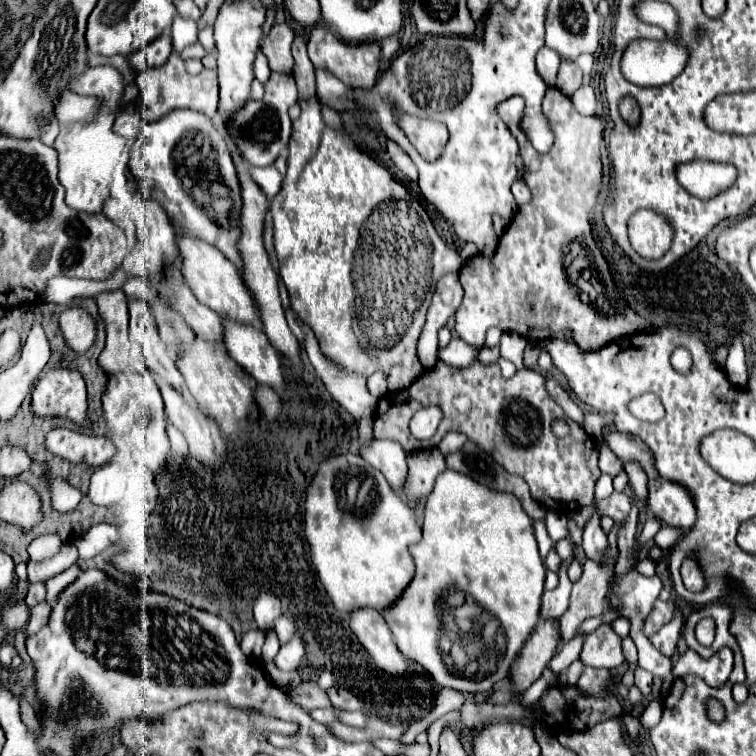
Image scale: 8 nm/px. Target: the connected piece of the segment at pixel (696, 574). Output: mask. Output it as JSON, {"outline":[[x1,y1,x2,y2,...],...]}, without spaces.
{"outline":[[685,560,685,562,683,562,681,576,683,576,683,584,685,584,689,590,693,590,693,592,697,592,697,590,701,590,701,588,705,586,705,582,703,582,703,572,701,572,701,568,697,566,695,560]]}

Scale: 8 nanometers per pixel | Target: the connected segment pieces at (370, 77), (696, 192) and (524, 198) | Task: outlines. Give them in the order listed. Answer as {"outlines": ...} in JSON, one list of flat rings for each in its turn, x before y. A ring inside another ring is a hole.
{"outlines":[[[319,24,309,30,309,42,307,52,315,68,323,68,331,72,335,78,345,82,349,88,361,88,369,90,375,86,375,78,379,72,379,46,377,44,361,44,361,46,347,46,341,40,337,40,327,26]],[[685,162,677,166,677,182,697,198,711,198,715,192,729,188,735,182,735,168,731,164]],[[519,178,519,180,515,180,515,184,513,184,513,196,515,196,515,202,519,204,519,206,523,206,523,204,527,204,529,200,531,200,531,190,529,190,529,186]]]}

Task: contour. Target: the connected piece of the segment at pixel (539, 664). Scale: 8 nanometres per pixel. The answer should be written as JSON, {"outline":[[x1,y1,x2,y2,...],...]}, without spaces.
{"outline":[[547,620,541,622,531,636,527,638,527,644,521,650,521,656,511,666,511,682,517,690,527,690,543,672,543,668,553,658,559,644,559,632,557,624]]}

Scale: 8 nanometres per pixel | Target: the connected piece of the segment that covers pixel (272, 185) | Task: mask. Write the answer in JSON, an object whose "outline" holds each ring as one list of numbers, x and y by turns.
{"outline":[[255,166,255,168,251,168,251,174,255,176,255,182,259,182,259,186,265,190,267,198,273,200,281,188,281,182,283,182,279,170,275,166,265,166,265,168]]}

